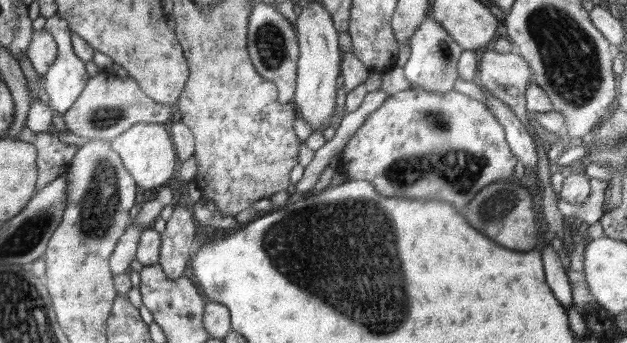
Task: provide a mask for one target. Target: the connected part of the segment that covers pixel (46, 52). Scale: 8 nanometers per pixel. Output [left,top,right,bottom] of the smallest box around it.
[26,27,57,77]

